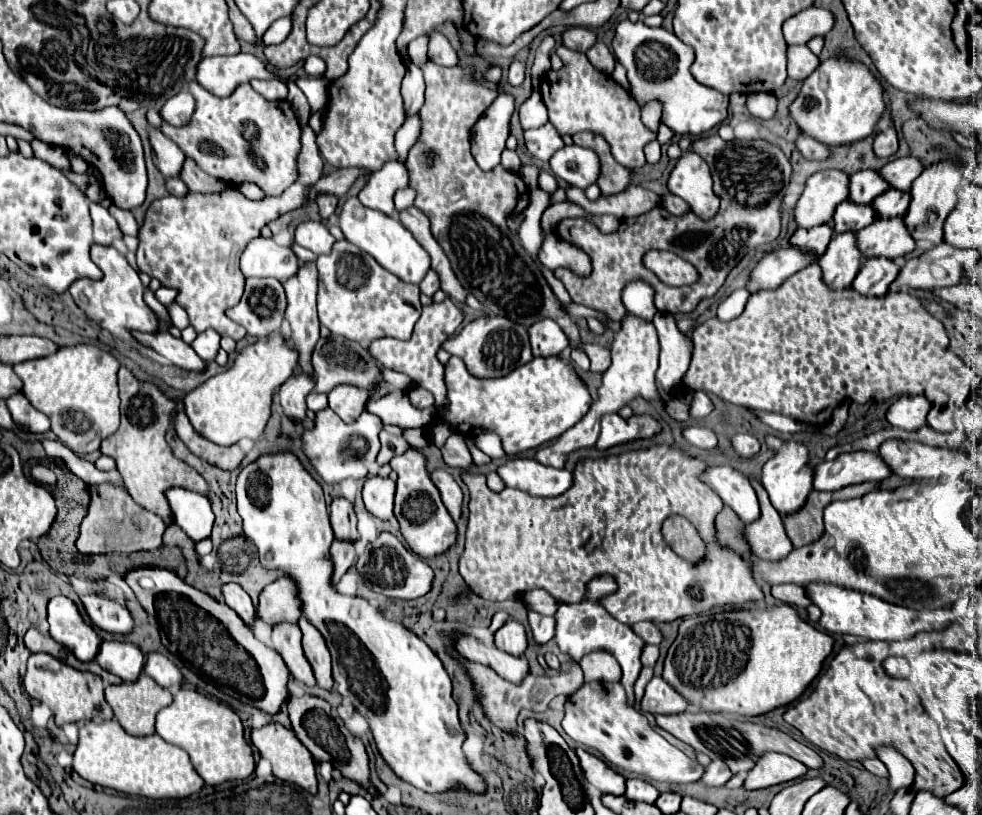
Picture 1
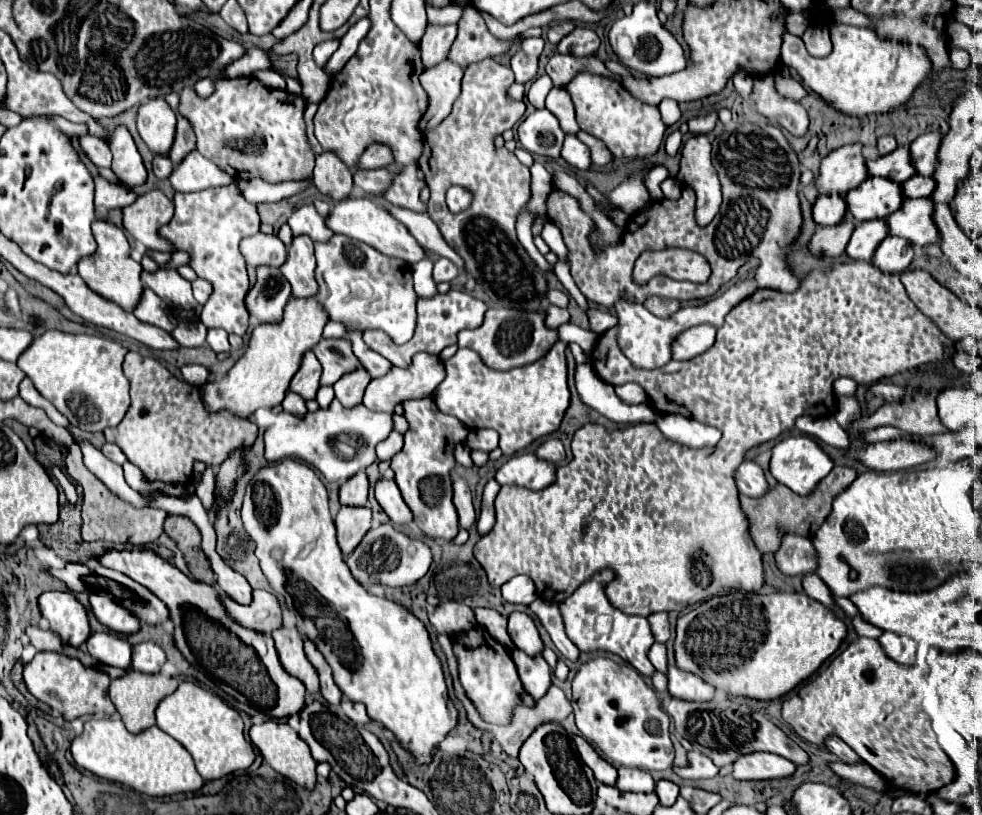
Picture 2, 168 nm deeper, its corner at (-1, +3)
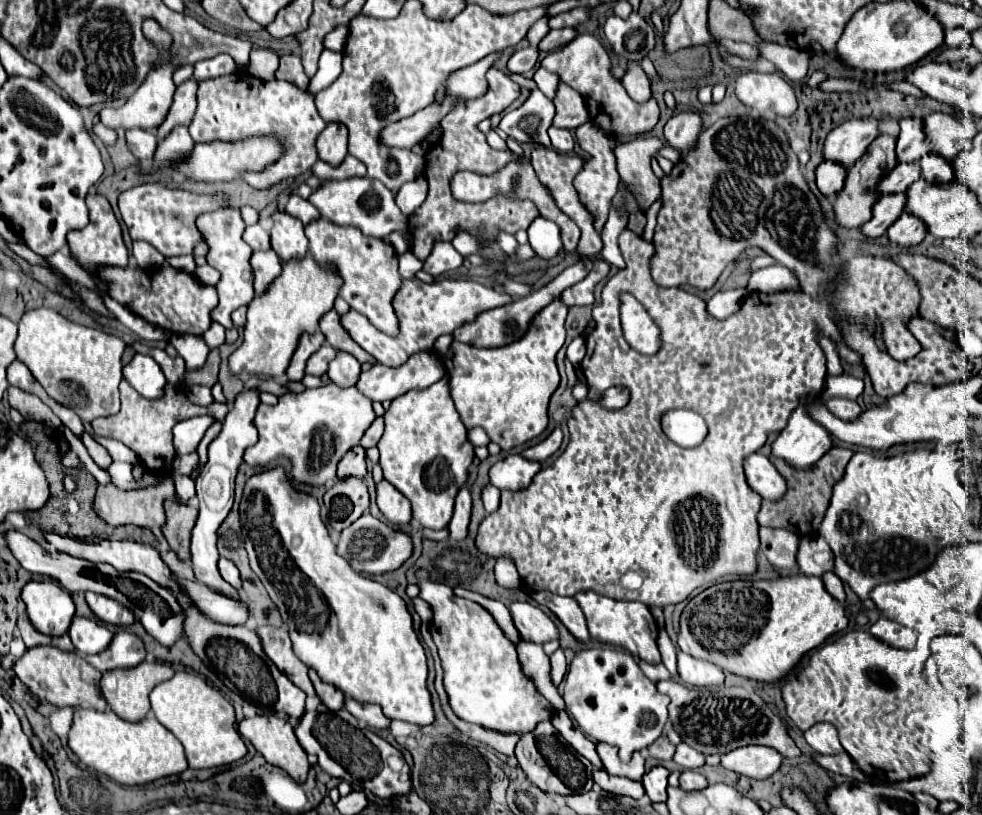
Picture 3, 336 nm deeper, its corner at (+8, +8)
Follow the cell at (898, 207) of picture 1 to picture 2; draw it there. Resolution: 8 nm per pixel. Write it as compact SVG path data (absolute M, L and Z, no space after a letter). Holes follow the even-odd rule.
M913 176L907 182L903 182L901 186L903 196L905 198L927 198L933 192L933 178L921 178L921 176Z

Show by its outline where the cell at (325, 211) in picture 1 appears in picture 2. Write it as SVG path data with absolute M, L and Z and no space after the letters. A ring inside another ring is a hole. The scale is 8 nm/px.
M323 152L315 160L313 184L323 196L329 196L333 202L339 202L345 200L353 188L353 172L335 154Z

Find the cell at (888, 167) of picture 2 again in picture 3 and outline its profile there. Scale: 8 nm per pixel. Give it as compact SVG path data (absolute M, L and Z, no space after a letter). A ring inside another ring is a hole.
M918 117L900 119L900 133L896 137L898 161L916 161L930 149L930 139L924 133L924 121Z

